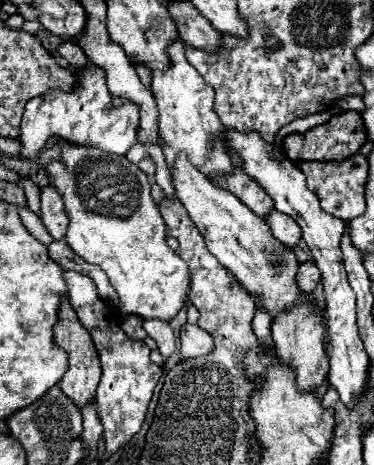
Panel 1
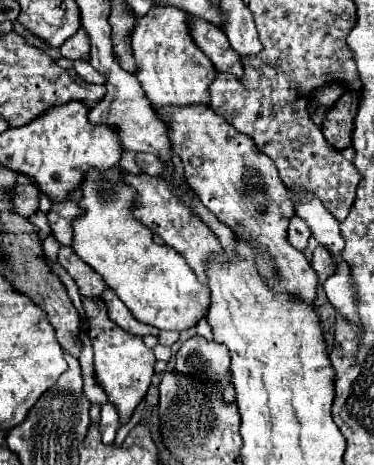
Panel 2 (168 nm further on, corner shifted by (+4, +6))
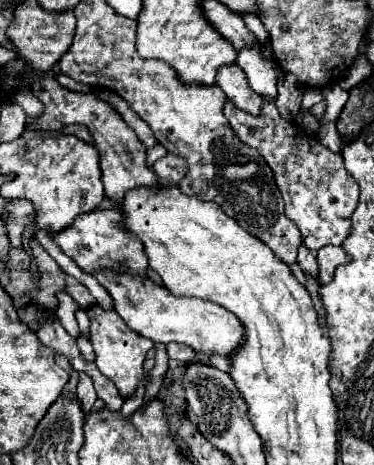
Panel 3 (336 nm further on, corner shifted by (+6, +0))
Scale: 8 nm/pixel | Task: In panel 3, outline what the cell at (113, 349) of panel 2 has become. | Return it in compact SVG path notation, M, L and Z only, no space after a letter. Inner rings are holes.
M93 305L87 309L87 315L91 321L89 341L95 349L95 355L97 355L95 363L97 363L99 371L115 383L121 397L125 397L125 399L133 397L137 385L145 379L143 361L145 361L147 351L153 347L153 341L137 335L135 331L129 331L129 327L125 327L123 319L115 311L103 311L99 305Z

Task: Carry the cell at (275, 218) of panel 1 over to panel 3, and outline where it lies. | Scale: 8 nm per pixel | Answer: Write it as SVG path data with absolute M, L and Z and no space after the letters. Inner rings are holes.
M299 245L299 257L297 257L297 263L303 271L311 273L311 275L317 275L317 261L315 261L315 255L303 245Z

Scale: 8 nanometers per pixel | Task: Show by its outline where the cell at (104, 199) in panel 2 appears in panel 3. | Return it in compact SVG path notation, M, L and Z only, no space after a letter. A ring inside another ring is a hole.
M109 267L95 269L95 279L109 291L115 303L115 311L127 323L129 329L145 335L153 343L183 343L195 351L205 355L219 353L227 357L241 343L243 327L241 321L229 313L225 307L203 301L197 297L175 297L167 287L157 285L147 275L131 275L131 273L115 273Z

